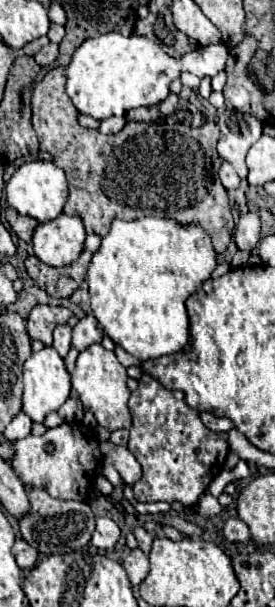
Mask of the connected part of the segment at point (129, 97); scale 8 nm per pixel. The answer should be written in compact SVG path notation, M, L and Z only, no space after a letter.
M109 32L99 38L85 40L67 68L67 94L75 108L97 120L109 116L123 116L131 108L157 106L169 96L169 84L179 78L181 72L189 71L200 79L213 77L225 68L229 56L225 44L211 44L209 48L197 48L193 54L185 54L180 60L171 58L145 36L121 36Z

